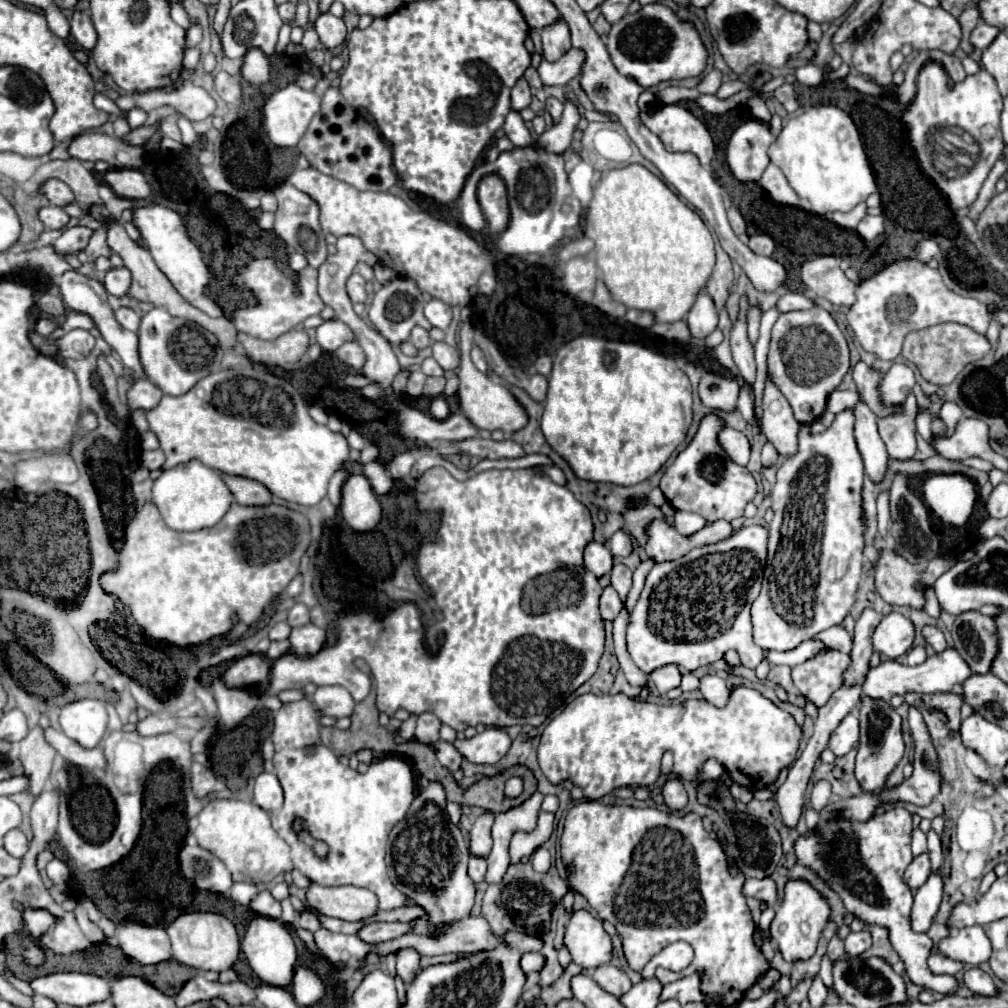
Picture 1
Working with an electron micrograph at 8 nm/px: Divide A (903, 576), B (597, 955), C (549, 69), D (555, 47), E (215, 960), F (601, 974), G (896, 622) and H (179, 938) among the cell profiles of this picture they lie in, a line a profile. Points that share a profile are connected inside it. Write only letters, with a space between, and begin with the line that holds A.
A
B
C
D
E H
F
G

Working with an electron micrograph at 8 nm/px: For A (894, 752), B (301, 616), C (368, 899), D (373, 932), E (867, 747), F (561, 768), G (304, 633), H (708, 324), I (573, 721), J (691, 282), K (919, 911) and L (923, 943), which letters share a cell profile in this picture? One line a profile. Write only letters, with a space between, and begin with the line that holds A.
A E
B
C
D
F I
G
H
J
K
L

